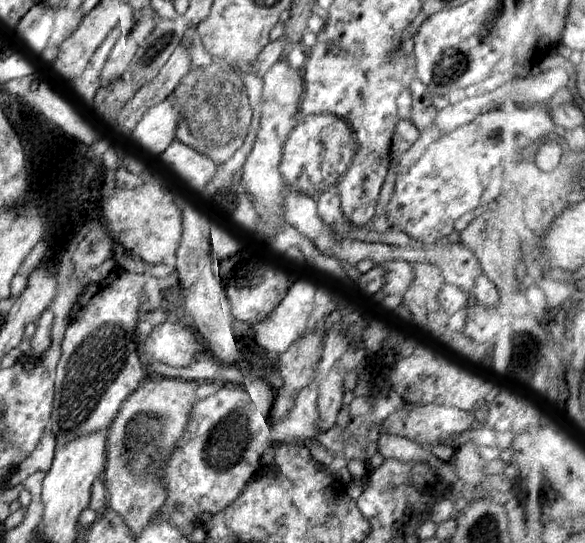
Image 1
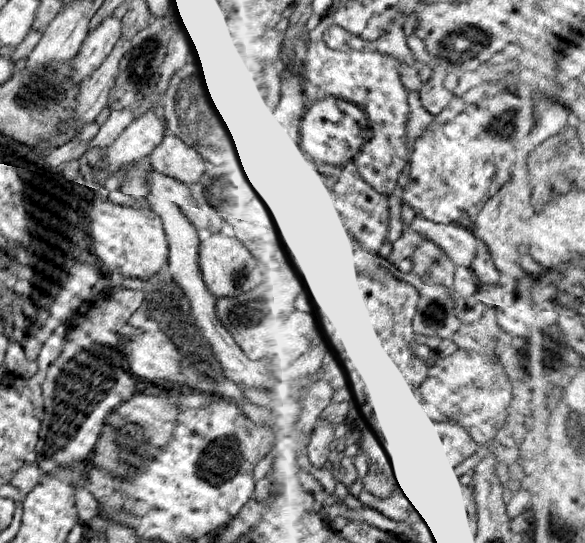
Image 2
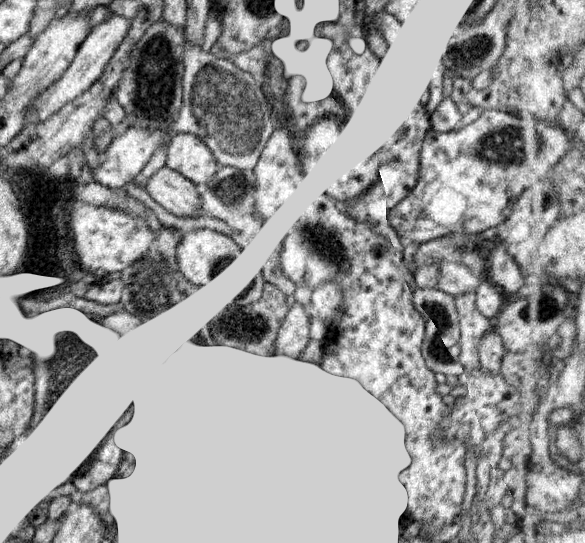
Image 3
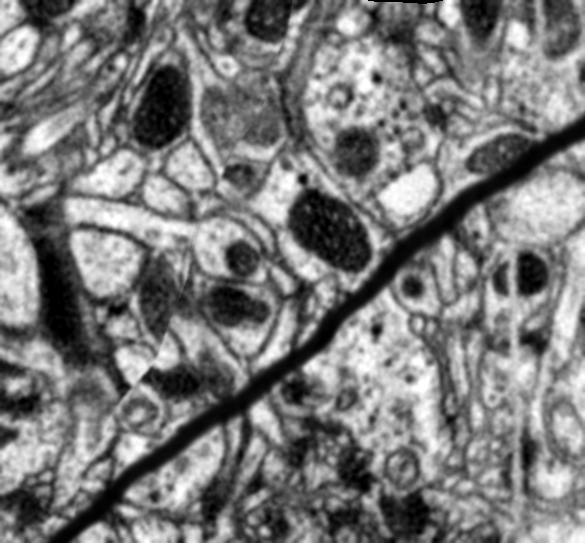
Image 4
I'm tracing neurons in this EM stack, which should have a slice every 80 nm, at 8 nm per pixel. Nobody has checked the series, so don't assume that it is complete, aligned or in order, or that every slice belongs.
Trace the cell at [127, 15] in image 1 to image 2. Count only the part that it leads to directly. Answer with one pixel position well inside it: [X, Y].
[107, 37]

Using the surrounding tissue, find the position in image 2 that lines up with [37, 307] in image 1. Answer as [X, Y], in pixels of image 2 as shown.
[26, 320]

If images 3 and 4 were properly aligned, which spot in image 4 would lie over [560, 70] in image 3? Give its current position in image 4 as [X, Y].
[580, 85]

